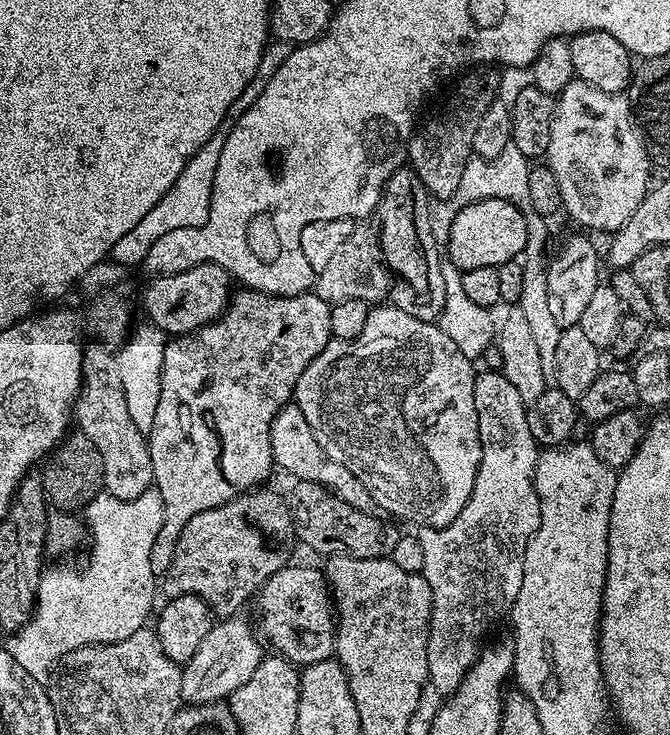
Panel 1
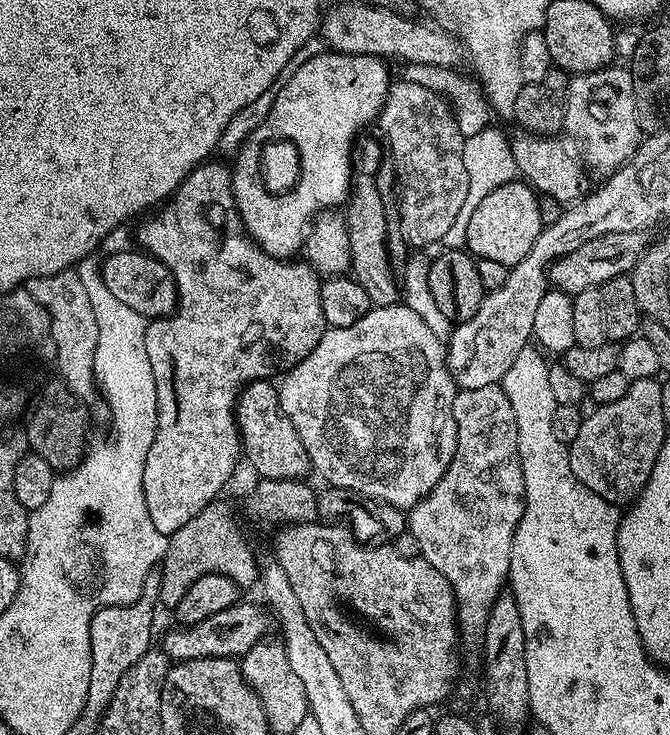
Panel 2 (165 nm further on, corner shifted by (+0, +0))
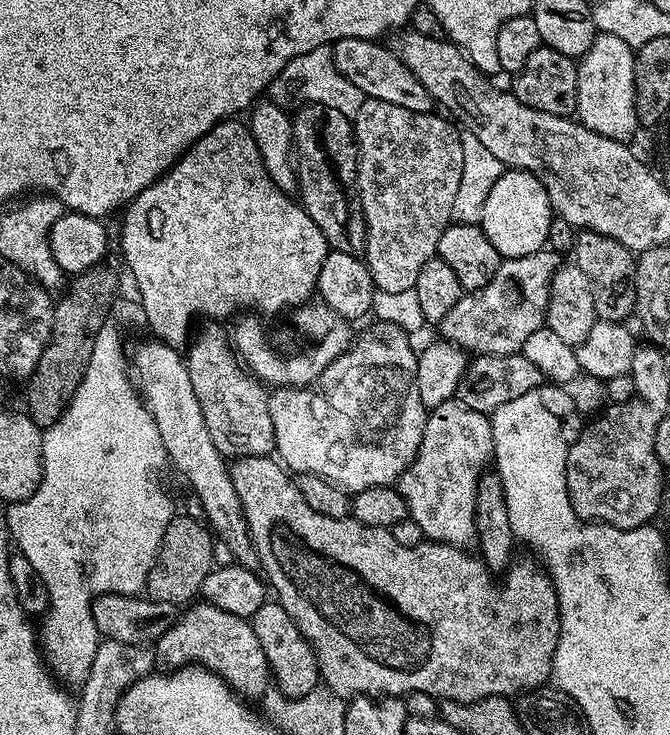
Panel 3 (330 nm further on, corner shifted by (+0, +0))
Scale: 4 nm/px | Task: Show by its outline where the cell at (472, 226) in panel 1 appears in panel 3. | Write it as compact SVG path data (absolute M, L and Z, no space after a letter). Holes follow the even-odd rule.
M505 170L486 197L479 226L486 238L494 242L494 250L498 250L501 257L513 260L539 252L547 245L553 215L550 198L532 172Z

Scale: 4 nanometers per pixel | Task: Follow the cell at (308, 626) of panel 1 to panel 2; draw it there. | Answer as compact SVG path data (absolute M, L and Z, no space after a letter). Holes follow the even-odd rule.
M241 602L210 618L202 618L202 622L197 624L175 626L176 628L170 629L165 634L162 650L172 662L197 660L211 656L242 657L246 654L246 650L250 650L250 646L254 646L259 640L263 640L269 635L268 620L270 624L270 616L263 607L261 608L256 604Z

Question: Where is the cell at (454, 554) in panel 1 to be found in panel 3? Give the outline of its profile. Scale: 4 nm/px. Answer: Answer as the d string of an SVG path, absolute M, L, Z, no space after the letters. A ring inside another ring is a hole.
M455 398L428 412L418 454L412 459L411 466L400 475L398 491L406 502L410 519L422 526L422 534L429 541L457 546L468 546L468 543L471 545L475 541L476 491L481 476L493 459L493 446L492 422L485 413L467 408Z

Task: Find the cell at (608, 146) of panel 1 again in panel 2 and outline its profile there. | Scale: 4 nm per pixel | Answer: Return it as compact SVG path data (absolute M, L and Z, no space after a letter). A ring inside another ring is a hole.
M616 67L581 72L573 75L568 82L564 132L580 143L580 148L584 151L583 163L591 171L593 168L600 178L609 177L627 164L642 139L640 120L636 117L638 97L634 90L632 73L627 67Z

